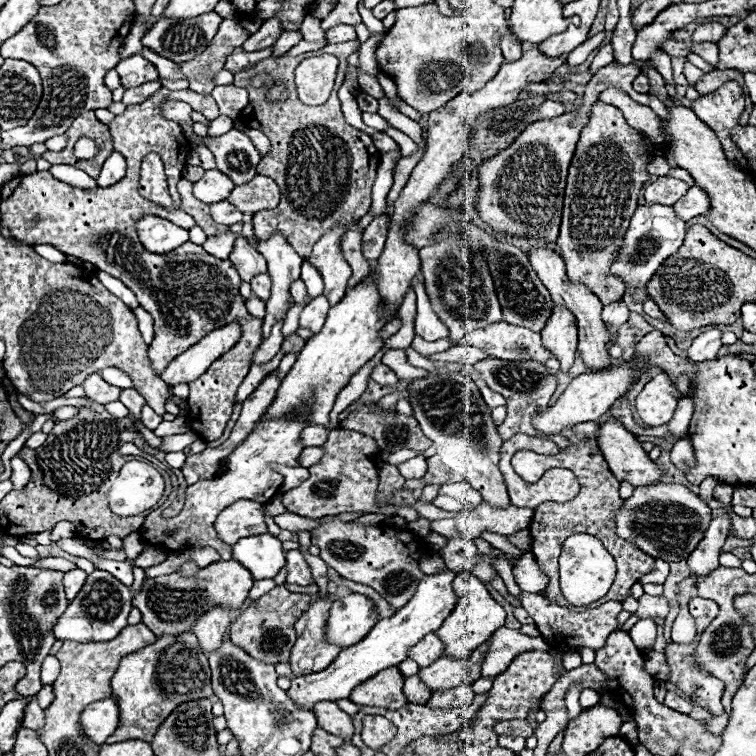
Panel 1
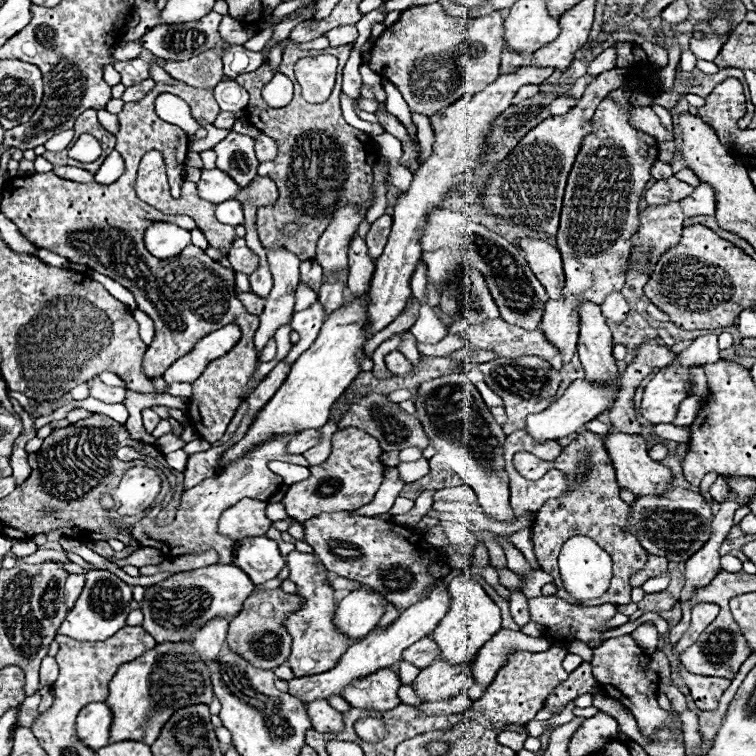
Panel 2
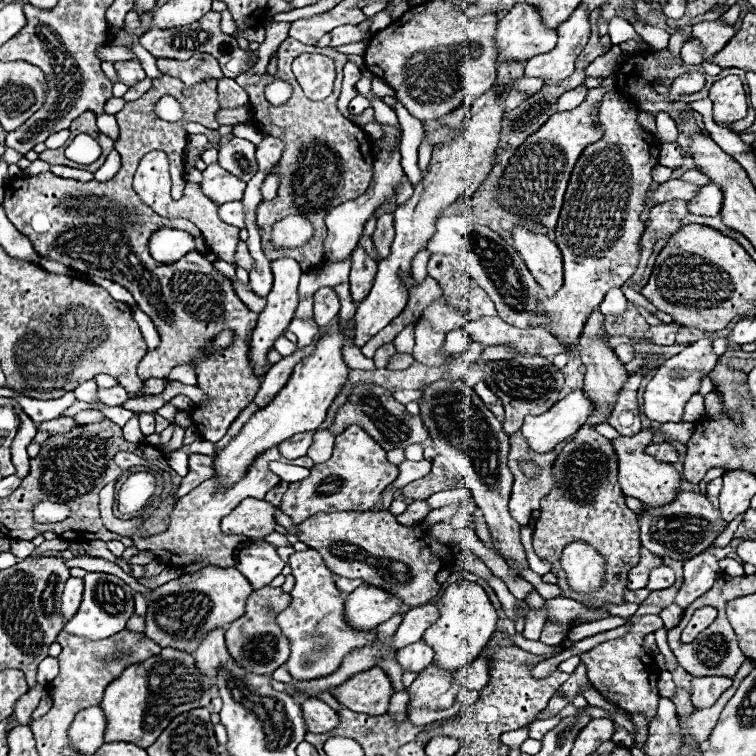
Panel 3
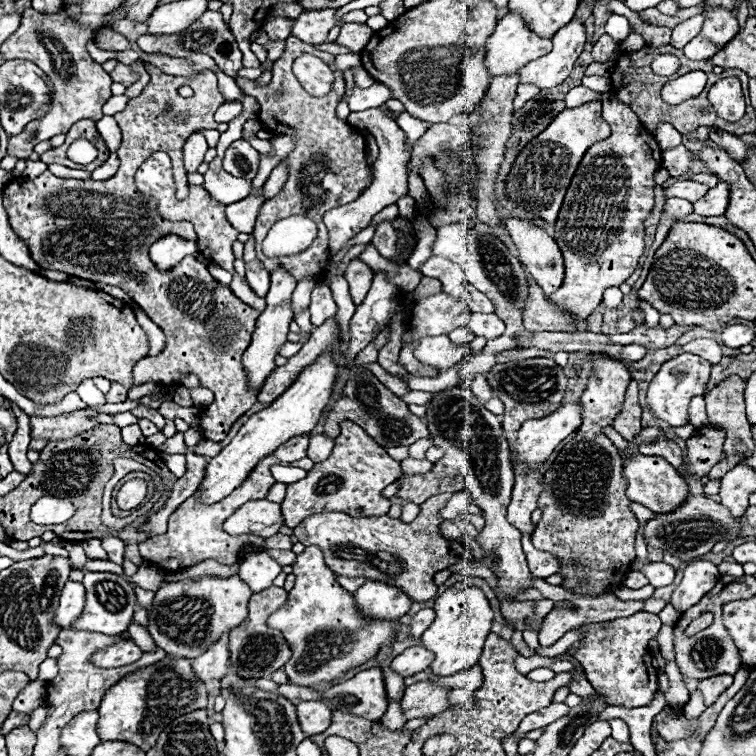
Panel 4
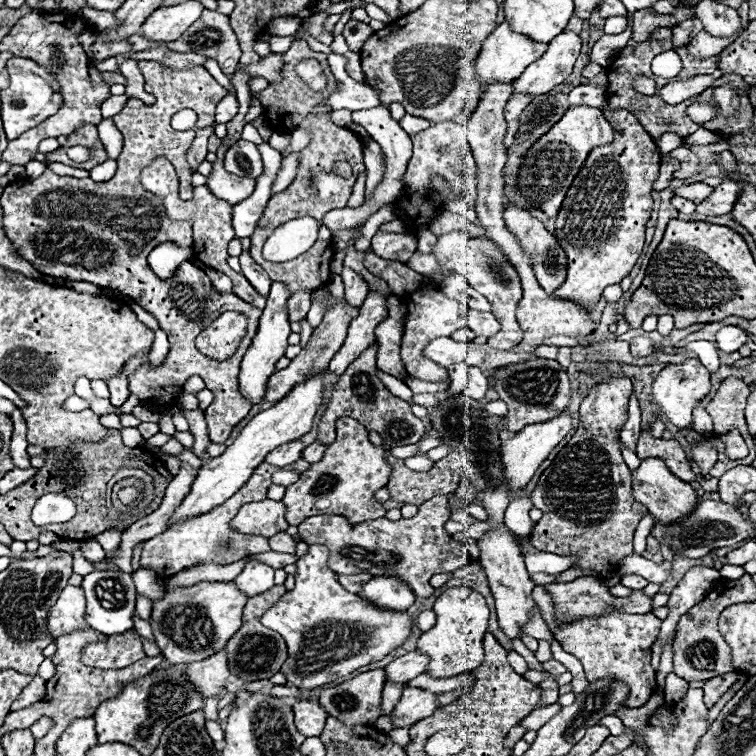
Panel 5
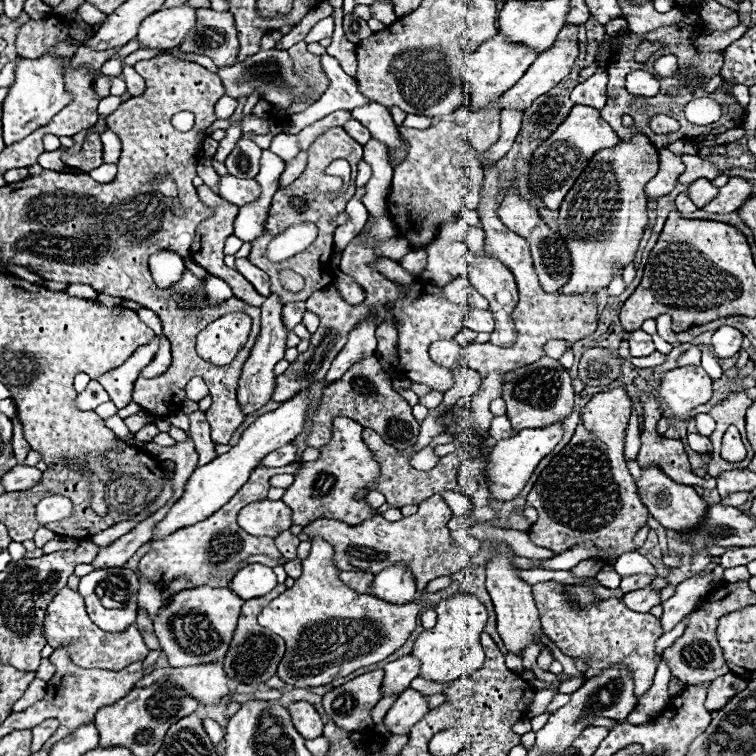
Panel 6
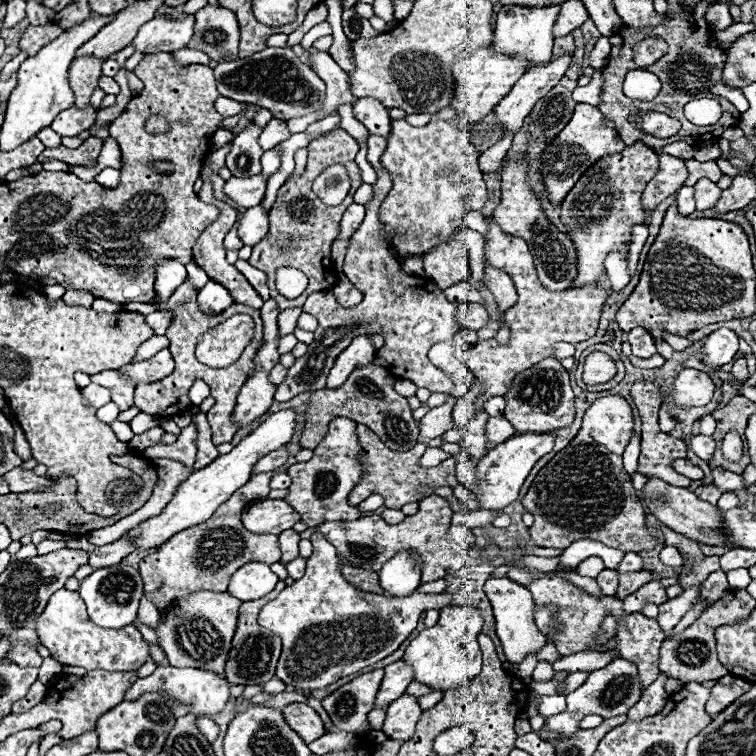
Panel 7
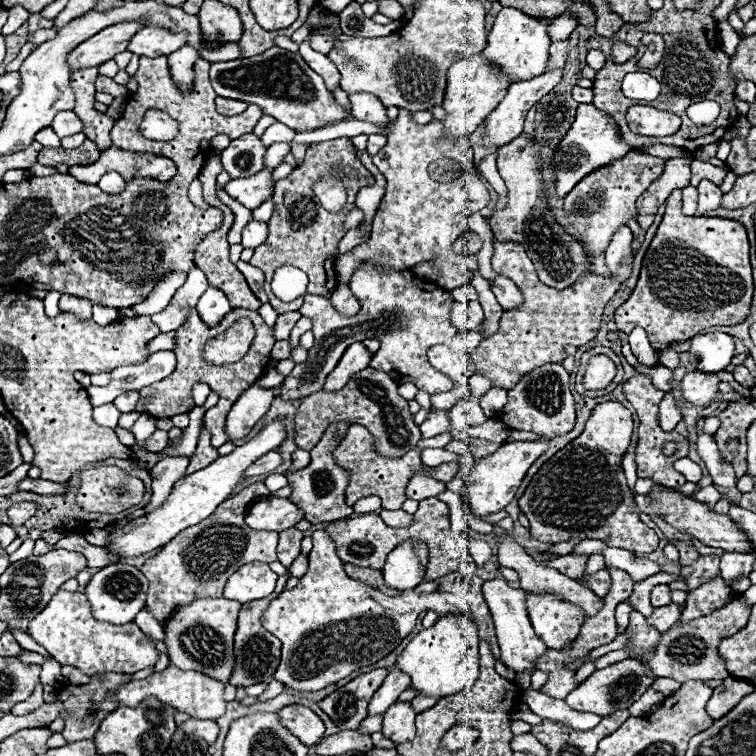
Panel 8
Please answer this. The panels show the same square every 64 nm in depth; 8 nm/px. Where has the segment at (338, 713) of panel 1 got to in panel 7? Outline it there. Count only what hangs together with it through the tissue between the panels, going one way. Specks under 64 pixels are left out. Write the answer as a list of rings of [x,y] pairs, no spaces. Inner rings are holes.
[[[288,704],[282,708],[282,712],[284,720],[292,726],[292,730],[296,730],[296,734],[300,734],[300,738],[304,738],[306,744],[318,740],[326,732],[320,716],[308,704]]]

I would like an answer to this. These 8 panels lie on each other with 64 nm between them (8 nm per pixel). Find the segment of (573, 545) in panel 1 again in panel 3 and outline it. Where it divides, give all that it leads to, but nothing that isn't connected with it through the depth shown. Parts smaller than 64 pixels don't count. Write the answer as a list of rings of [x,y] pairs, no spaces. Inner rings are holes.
[[[572,542],[564,548],[562,552],[562,568],[566,570],[568,574],[568,582],[570,582],[570,588],[572,590],[578,590],[578,592],[592,592],[592,590],[598,590],[604,582],[604,558],[588,544],[584,542]]]

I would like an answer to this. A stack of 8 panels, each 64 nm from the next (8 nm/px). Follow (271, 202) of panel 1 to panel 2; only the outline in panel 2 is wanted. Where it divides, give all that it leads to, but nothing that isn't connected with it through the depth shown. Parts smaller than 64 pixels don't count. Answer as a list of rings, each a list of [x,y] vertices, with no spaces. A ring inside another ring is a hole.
[[[264,176],[264,178],[260,178],[258,182],[254,182],[252,186],[242,188],[236,200],[238,200],[240,204],[246,204],[246,202],[252,200],[256,206],[268,206],[268,204],[276,202],[276,198],[278,198],[276,182],[274,182],[272,178],[268,178],[268,176]]]

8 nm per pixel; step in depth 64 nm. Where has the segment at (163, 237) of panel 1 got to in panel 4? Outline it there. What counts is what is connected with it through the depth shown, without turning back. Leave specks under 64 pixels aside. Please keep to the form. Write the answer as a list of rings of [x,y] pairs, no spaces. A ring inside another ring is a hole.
[[[174,234],[156,240],[150,248],[150,260],[158,270],[170,270],[172,266],[176,266],[176,262],[192,254],[196,254],[196,242],[182,240]]]

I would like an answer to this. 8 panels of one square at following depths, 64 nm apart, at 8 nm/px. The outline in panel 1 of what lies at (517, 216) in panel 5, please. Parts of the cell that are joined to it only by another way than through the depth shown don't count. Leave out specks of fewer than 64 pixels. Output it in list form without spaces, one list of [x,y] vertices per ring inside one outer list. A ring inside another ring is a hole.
[[[532,248],[530,254],[530,264],[536,270],[538,278],[542,280],[542,284],[548,288],[552,300],[556,304],[566,306],[568,310],[572,310],[572,314],[576,316],[578,322],[578,352],[584,360],[584,364],[588,366],[588,370],[606,370],[608,366],[612,366],[612,358],[608,354],[608,342],[610,342],[610,332],[606,328],[606,324],[600,318],[602,312],[602,302],[586,288],[586,286],[572,286],[568,282],[566,276],[566,268],[564,268],[564,260],[560,258],[558,252],[550,250],[550,248]]]

